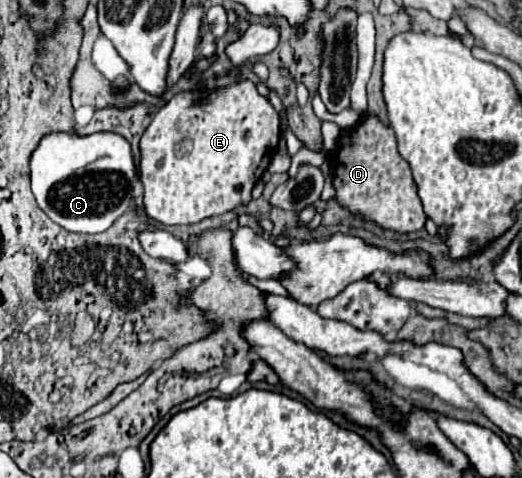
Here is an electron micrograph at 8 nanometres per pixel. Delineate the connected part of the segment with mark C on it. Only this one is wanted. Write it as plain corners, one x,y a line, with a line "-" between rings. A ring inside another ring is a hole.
65,131
43,135
29,159
31,191
39,207
73,233
101,233
121,217
131,201
135,163
129,143
117,133
71,135

